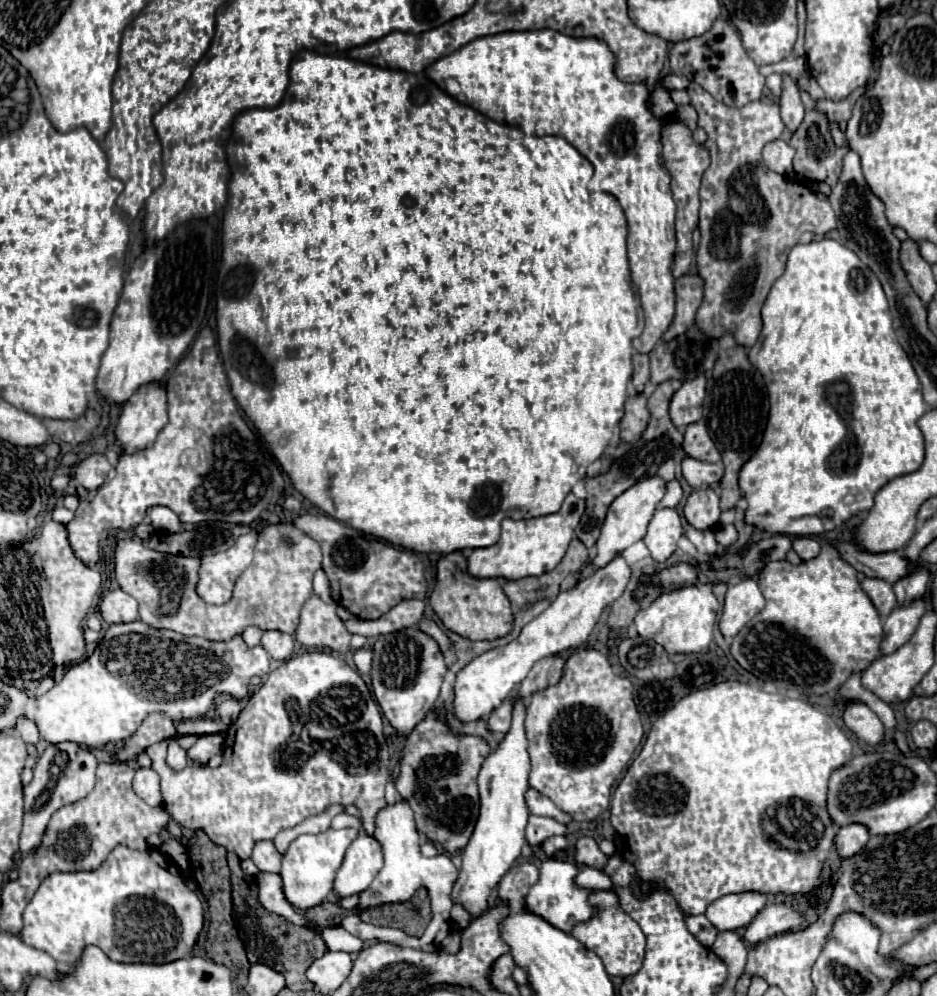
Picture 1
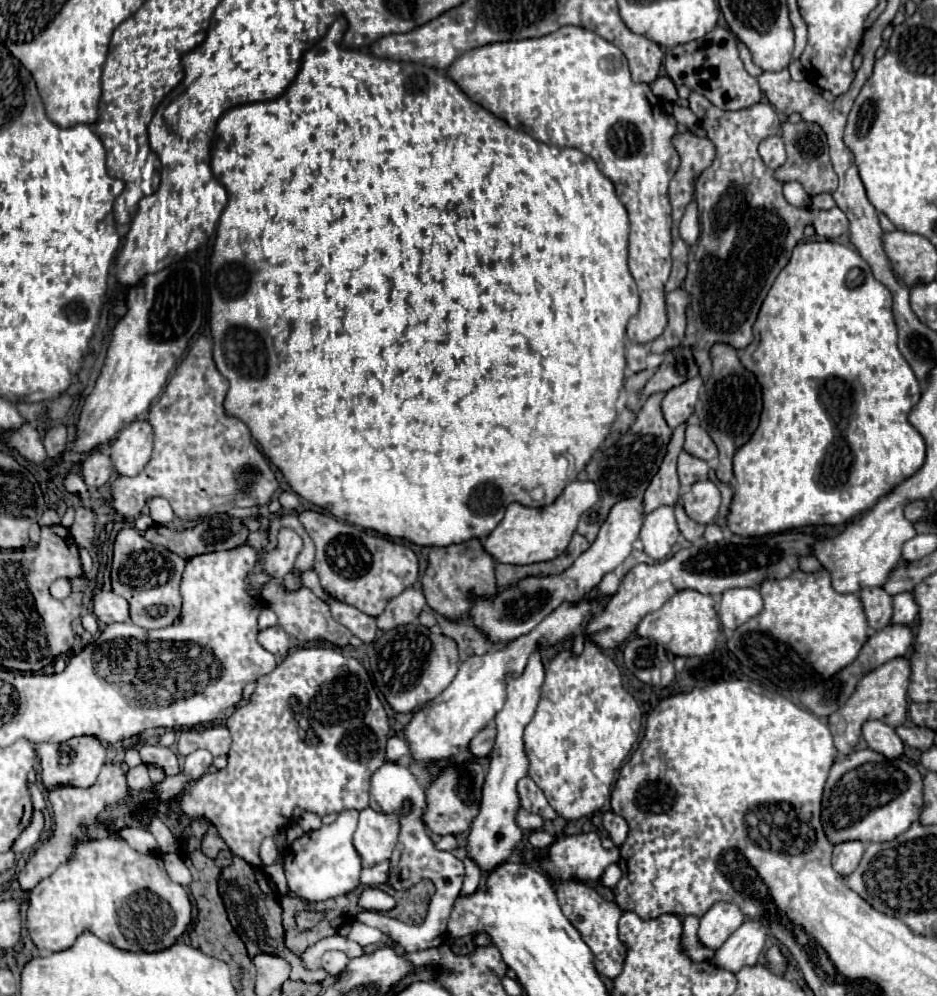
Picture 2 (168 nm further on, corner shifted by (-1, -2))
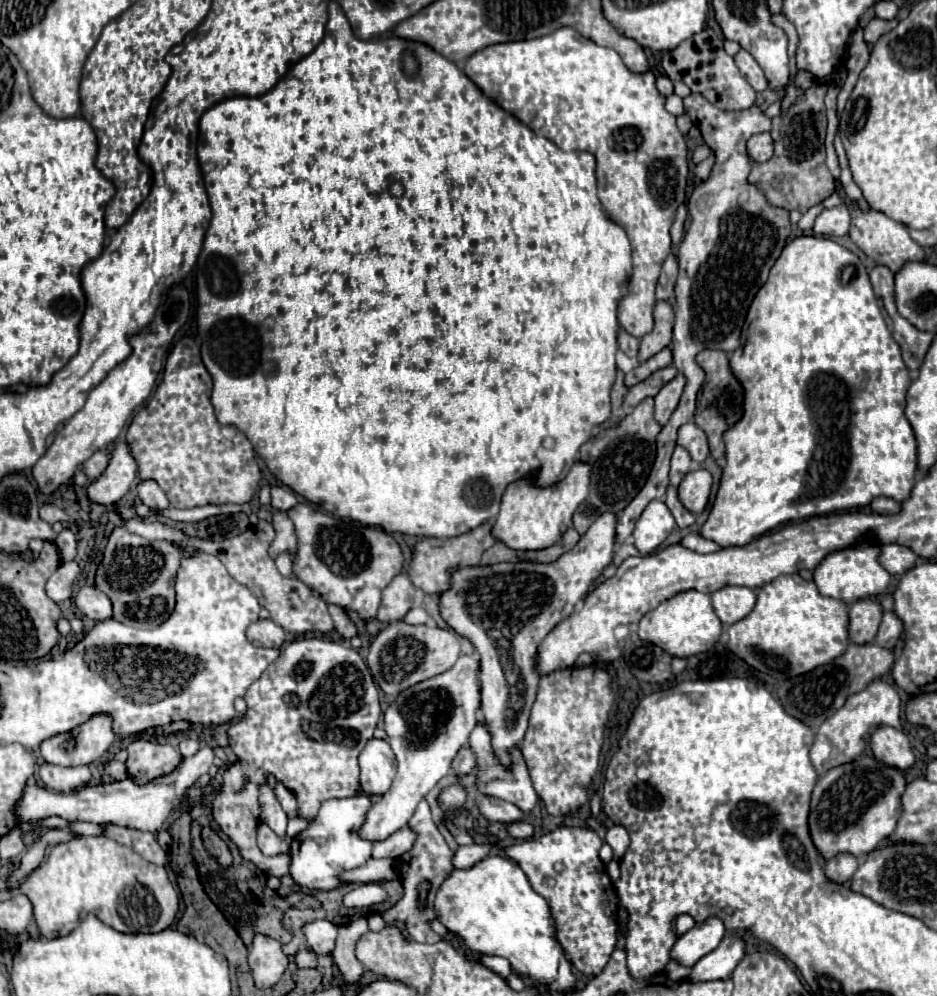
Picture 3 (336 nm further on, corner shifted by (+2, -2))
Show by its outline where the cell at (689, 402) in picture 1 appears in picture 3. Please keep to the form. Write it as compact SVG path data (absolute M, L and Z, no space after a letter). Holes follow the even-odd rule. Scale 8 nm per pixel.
M678 372L676 378L670 380L658 392L658 396L654 398L654 402L656 402L656 406L654 406L654 418L658 420L658 424L662 424L662 426L668 424L670 416L674 414L674 410L676 410L676 406L680 402L680 396L684 392L684 386L686 386L686 378L684 378L684 374Z

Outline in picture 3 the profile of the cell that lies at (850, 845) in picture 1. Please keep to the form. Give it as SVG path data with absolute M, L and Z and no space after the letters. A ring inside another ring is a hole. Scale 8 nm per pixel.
M836 854L834 858L830 858L826 862L826 876L832 882L844 884L844 882L848 882L852 878L856 868L858 868L858 858L856 856L852 856L852 854Z

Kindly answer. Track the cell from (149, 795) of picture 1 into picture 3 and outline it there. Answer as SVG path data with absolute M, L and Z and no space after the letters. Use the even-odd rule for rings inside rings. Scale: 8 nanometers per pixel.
M112 760L106 764L106 772L114 778L114 780L126 780L128 778L128 770L126 770L126 764L118 762L118 760Z

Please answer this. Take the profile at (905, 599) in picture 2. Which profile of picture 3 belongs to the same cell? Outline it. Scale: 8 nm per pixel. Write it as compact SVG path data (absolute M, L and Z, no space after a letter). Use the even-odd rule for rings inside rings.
M892 610L884 612L882 624L880 624L880 630L878 630L878 636L876 636L876 644L884 646L884 648L894 648L894 644L900 638L902 632L904 632L902 620Z

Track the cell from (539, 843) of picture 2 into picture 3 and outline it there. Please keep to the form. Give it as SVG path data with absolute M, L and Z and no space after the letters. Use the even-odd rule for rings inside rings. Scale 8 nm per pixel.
M514 822L508 826L508 832L514 836L514 838L532 838L534 836L534 826L528 824L528 822Z

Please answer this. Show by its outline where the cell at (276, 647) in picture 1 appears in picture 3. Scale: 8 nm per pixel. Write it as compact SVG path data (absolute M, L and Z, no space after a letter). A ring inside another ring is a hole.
M258 620L250 624L246 636L250 642L258 642L264 648L280 648L286 638L284 630L276 626L272 620Z

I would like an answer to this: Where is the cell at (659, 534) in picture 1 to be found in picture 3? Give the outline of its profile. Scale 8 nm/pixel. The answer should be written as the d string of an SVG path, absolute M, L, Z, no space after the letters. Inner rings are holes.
M652 500L642 512L634 528L634 546L640 554L652 554L674 530L676 522L668 506L660 500Z

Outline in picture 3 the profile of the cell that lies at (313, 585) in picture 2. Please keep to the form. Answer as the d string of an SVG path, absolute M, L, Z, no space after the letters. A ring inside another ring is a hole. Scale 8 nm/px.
M280 554L280 556L276 558L276 566L278 566L280 574L284 574L286 578L296 578L296 576L294 576L294 570L292 570L292 558L290 558L288 554Z

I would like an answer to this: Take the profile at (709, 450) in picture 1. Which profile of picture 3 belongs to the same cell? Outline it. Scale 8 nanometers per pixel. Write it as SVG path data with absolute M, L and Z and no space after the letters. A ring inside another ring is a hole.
M688 422L688 424L680 426L680 430L678 430L678 444L690 452L694 462L704 462L706 456L710 454L708 438L706 438L704 430L700 430L694 422Z

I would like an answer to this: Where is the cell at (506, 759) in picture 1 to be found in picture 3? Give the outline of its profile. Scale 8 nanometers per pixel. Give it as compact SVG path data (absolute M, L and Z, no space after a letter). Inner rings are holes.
M604 512L580 538L580 542L566 554L562 554L552 564L538 562L516 562L516 564L492 564L460 568L452 574L450 590L440 596L440 614L456 630L456 634L468 638L480 654L480 684L482 684L482 714L488 732L492 734L492 748L502 766L512 766L510 750L518 748L528 730L530 708L538 694L540 674L536 672L536 654L540 642L546 634L564 618L568 618L576 604L588 594L594 580L612 564L616 546L616 524L618 516L614 512Z

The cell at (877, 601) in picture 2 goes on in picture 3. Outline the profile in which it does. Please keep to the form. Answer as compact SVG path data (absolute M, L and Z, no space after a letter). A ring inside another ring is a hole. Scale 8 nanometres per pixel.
M862 598L852 602L848 608L850 640L856 644L872 642L880 626L882 612L882 604L876 598Z

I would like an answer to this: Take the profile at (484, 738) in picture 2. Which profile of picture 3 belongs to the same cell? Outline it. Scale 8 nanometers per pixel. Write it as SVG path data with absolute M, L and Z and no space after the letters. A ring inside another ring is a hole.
M464 746L464 748L456 754L456 758L454 758L454 762L452 762L452 768L454 768L454 772L456 772L458 776L470 774L470 772L476 768L476 754L472 752L470 746Z

